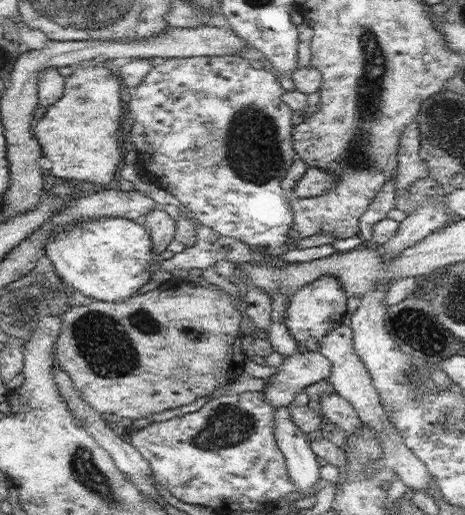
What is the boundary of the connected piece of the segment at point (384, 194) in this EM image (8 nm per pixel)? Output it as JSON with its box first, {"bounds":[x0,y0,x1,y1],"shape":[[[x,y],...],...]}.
{"bounds":[359,173,396,242],"shape":[[[396,173],[389,182],[384,184],[384,187],[372,199],[370,206],[368,206],[368,210],[360,217],[359,234],[362,236],[364,242],[372,241],[373,224],[386,218],[388,212],[390,212],[396,204],[394,189],[395,178]]]}

